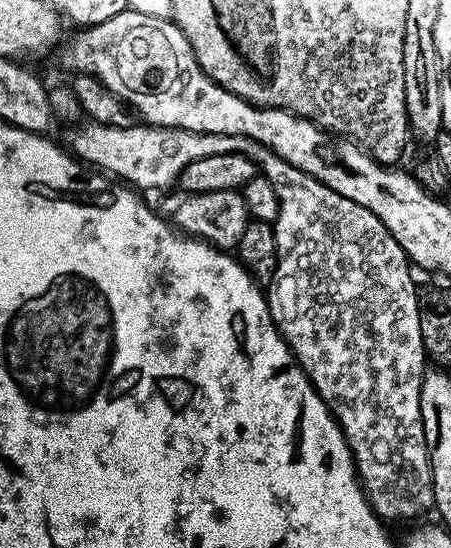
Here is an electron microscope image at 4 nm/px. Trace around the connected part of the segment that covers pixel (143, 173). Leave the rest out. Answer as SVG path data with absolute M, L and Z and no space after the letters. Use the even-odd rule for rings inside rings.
M89 120L69 129L72 130L68 133L67 148L81 162L140 191L164 189L171 181L172 184L179 182L180 172L194 163L194 159L215 153L246 155L255 163L259 176L274 183L274 191L278 191L280 200L278 219L274 223L278 267L272 284L267 286L266 296L276 328L343 429L356 464L357 477L376 516L390 521L410 519L428 509L430 511L435 501L420 406L420 392L426 372L422 332L419 330L420 298L412 282L413 266L394 235L386 231L382 219L366 211L366 207L358 207L358 203L330 191L330 187L298 171L298 167L286 163L286 159L274 155L274 151L249 137L191 133L185 129L157 129L143 123L123 129L106 127Z

